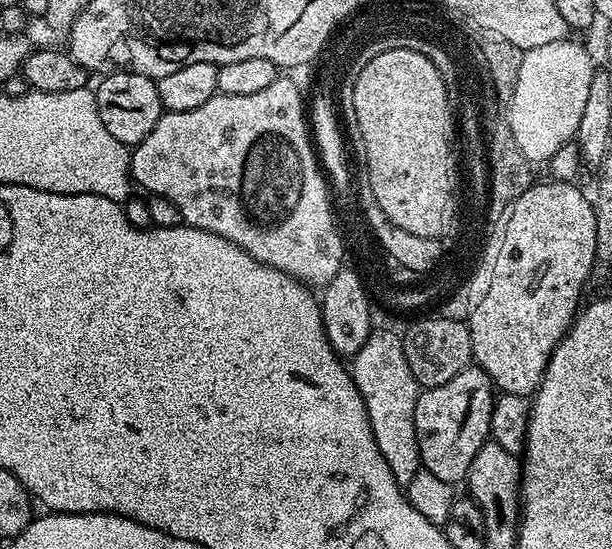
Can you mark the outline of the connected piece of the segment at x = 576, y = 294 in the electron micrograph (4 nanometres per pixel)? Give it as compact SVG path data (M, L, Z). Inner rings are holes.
M533 182L532 187L512 203L507 216L506 239L495 262L489 292L466 320L475 366L482 368L506 395L535 396L554 349L572 328L572 321L582 303L580 294L588 278L593 278L596 265L596 209L593 200L589 196L587 199L576 183L547 182Z

